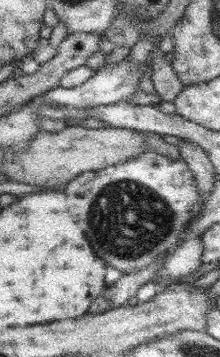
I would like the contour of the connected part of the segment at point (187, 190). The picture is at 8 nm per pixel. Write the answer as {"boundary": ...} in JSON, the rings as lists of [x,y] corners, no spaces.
{"boundary":[[[147,151],[137,155],[135,158],[123,161],[119,164],[107,165],[106,167],[97,168],[95,171],[82,172],[76,176],[70,183],[66,184],[65,197],[67,202],[67,212],[71,212],[73,216],[77,216],[77,224],[83,228],[83,234],[87,236],[87,240],[91,242],[93,252],[107,262],[109,266],[117,268],[123,274],[132,274],[142,270],[147,266],[155,263],[159,259],[159,255],[167,253],[170,248],[176,246],[181,234],[187,230],[187,226],[191,224],[191,219],[195,216],[193,206],[199,204],[199,189],[196,183],[195,173],[188,167],[188,164],[183,160],[173,160],[172,158],[157,154],[155,151]]]}

